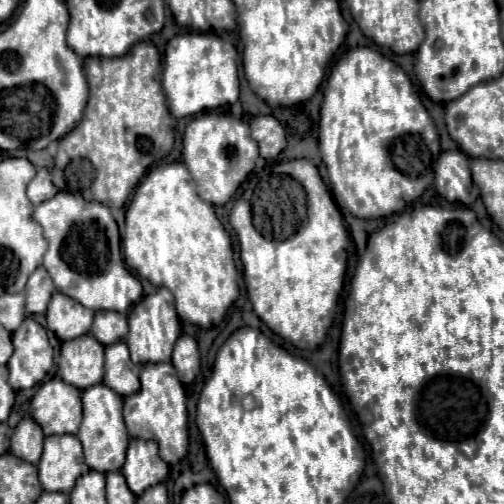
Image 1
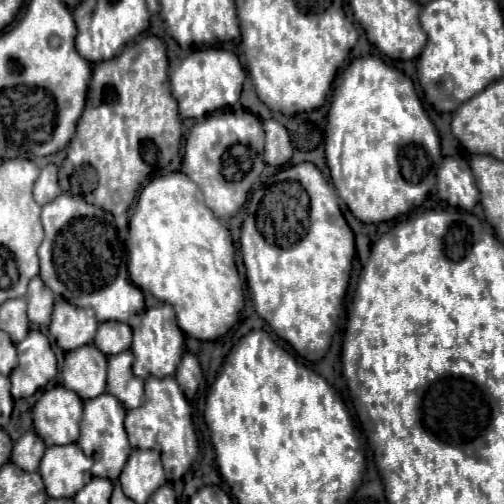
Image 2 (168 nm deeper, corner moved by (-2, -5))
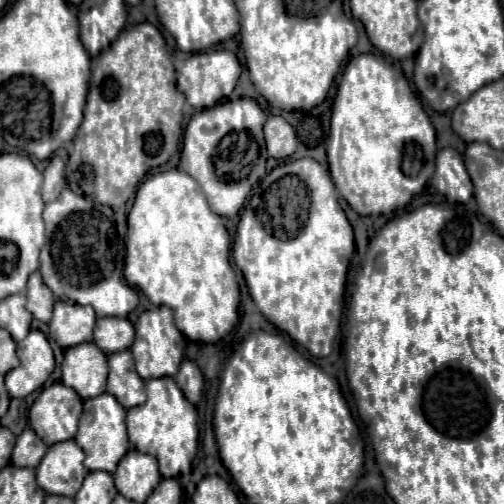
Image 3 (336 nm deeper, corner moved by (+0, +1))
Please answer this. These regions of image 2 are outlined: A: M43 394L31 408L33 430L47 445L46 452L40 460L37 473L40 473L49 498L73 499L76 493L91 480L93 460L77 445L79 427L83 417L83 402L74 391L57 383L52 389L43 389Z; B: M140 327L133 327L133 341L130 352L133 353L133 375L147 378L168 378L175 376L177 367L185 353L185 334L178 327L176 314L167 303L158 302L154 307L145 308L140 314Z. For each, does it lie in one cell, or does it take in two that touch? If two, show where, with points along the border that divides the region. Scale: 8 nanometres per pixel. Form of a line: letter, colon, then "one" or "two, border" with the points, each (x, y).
A: two, border (76, 443), (54, 444), (47, 447)
B: one

